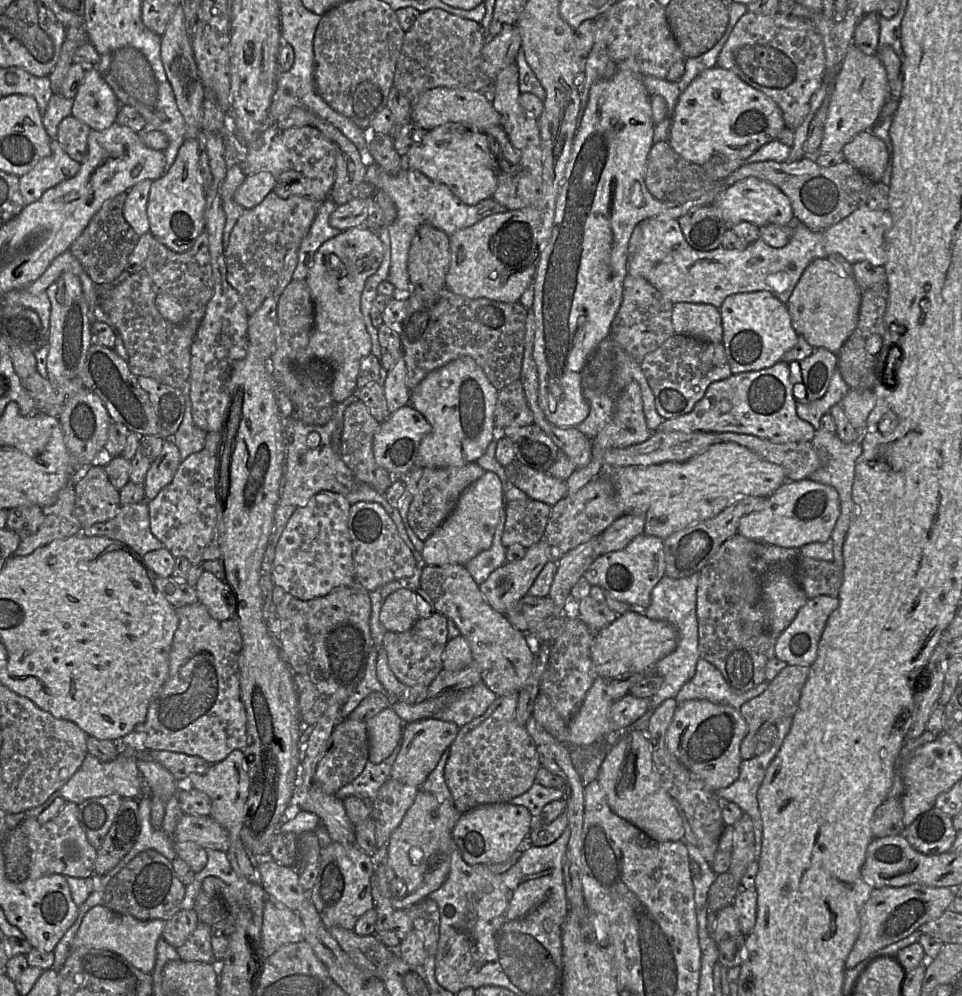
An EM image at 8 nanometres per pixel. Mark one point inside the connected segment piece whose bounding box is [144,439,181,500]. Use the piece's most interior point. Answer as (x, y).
(162, 471)

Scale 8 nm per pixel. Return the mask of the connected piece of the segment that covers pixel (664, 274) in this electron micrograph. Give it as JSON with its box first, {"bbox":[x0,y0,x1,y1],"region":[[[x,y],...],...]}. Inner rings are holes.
{"bbox":[627,204,891,310],"region":[[[865,204],[822,232],[813,232],[803,223],[795,220],[792,237],[784,247],[771,247],[759,238],[744,250],[725,249],[723,247],[711,251],[694,249],[686,242],[678,219],[650,217],[639,222],[639,225],[641,228],[641,242],[634,254],[629,257],[627,274],[644,278],[674,305],[680,302],[706,303],[720,310],[721,305],[728,296],[756,291],[768,291],[781,302],[787,304],[806,267],[818,258],[840,255],[851,266],[860,261],[868,261],[875,266],[884,266],[887,261],[885,236],[891,226],[891,215],[888,210],[873,210]]]}

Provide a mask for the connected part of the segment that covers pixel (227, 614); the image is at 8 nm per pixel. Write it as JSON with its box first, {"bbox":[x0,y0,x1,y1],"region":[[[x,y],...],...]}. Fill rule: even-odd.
{"bbox":[195,570,235,621],"region":[[[205,570],[195,588],[199,602],[206,606],[214,619],[223,621],[234,617],[235,598],[231,598],[230,585],[226,581],[221,581],[213,573]]]}

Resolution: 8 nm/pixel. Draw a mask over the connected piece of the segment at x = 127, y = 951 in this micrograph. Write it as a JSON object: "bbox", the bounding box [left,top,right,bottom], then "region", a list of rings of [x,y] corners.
{"bbox":[71,905,167,974],"region":[[[103,905],[89,910],[72,942],[71,950],[80,947],[104,949],[123,956],[134,967],[152,974],[156,964],[156,946],[167,921],[156,919],[141,921],[129,915],[118,914]]]}

